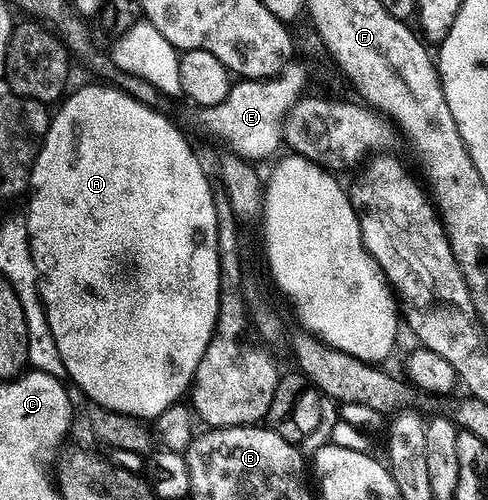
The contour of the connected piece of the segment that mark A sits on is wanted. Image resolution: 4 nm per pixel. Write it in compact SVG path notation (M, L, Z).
M108 83L95 84L85 85L73 94L70 92L60 102L61 110L52 114L45 142L35 159L29 180L31 192L28 194L29 213L24 214L25 225L29 229L29 246L41 286L41 302L45 304L47 323L51 327L51 335L55 335L59 355L63 355L65 377L70 382L73 380L94 405L125 413L129 417L156 419L161 412L178 404L184 393L186 396L190 392L199 359L203 359L203 351L207 351L217 326L221 290L217 205L213 202L213 189L209 186L209 177L200 159L193 154L188 139L168 121L169 117L164 112L137 102Z

